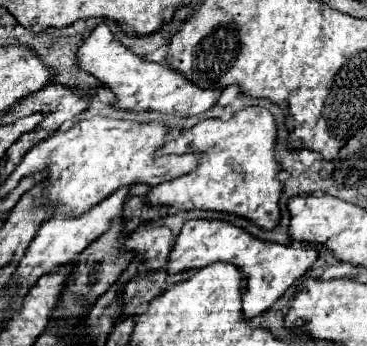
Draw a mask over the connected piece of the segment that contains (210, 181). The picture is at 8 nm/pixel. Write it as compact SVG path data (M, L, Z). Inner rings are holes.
M249 106L239 110L229 120L209 118L201 120L193 128L185 130L171 142L167 142L159 154L185 154L203 152L199 166L187 176L179 176L171 182L163 182L151 188L147 202L165 204L175 210L221 210L253 220L257 226L273 230L281 220L279 198L281 180L277 178L281 166L275 154L277 124L271 112L263 106Z

